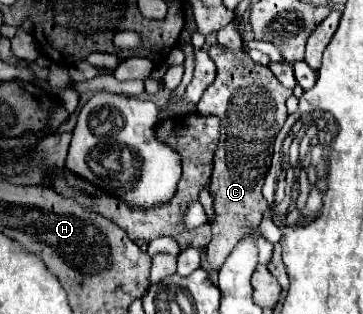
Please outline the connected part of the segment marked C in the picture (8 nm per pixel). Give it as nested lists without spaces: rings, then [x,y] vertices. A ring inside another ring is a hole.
[[[213,45],[207,53],[217,65],[217,77],[205,89],[201,101],[197,103],[197,111],[201,115],[221,117],[221,139],[213,159],[215,169],[211,179],[215,221],[211,225],[213,239],[207,245],[211,269],[219,269],[229,251],[243,239],[247,229],[257,229],[269,209],[261,195],[261,187],[271,165],[273,141],[289,115],[285,101],[289,95],[293,95],[293,91],[281,87],[269,67],[255,63],[243,49],[225,49],[221,45]]]

